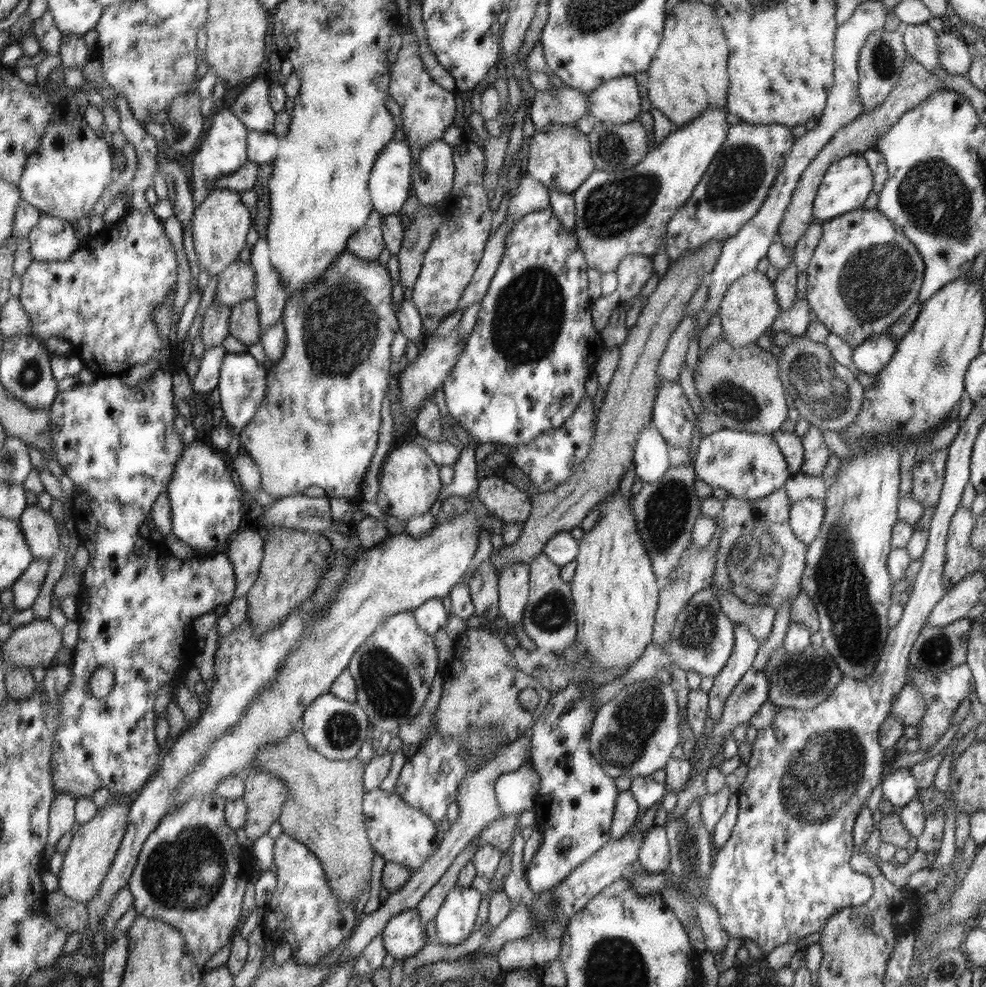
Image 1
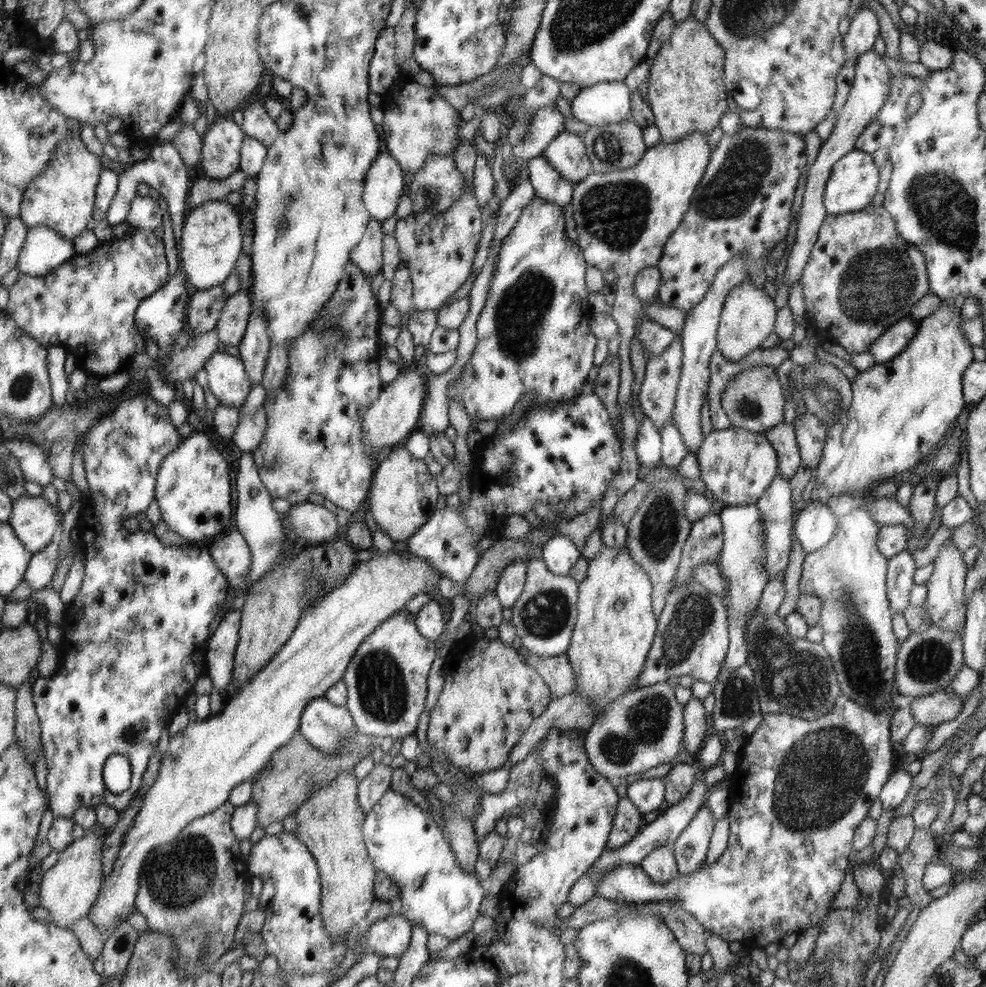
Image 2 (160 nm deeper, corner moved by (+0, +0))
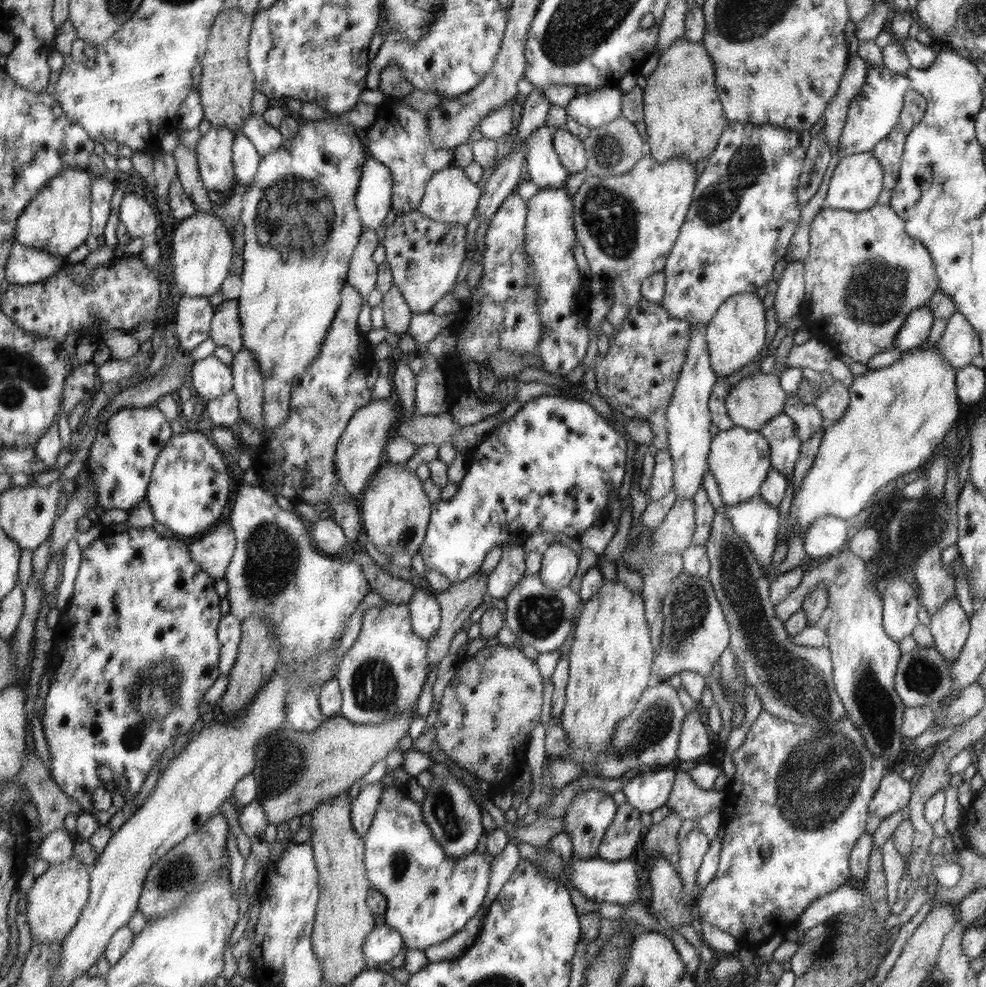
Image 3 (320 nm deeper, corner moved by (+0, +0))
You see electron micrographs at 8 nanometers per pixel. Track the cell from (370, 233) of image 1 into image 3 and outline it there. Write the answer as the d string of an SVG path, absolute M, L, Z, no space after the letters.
M366 228L362 231L361 240L349 264L348 283L352 284L362 297L368 297L376 288L376 264L372 262L372 252L376 246L378 236L371 228Z

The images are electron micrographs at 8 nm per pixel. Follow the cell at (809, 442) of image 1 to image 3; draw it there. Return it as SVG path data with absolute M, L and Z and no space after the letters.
M788 395L785 413L796 421L797 432L800 434L802 443L812 435L824 432L824 426L827 424L814 403L806 404L797 395Z

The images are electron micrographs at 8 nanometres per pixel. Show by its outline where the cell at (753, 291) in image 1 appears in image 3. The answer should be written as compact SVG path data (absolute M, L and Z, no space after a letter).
M755 292L734 295L717 311L705 326L705 339L712 370L719 376L728 376L750 364L766 344L766 314L762 300Z

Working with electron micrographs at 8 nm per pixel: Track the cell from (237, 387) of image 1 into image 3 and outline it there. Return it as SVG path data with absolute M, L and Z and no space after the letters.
M210 355L191 366L189 384L193 394L206 401L217 399L233 388L232 365L226 365Z

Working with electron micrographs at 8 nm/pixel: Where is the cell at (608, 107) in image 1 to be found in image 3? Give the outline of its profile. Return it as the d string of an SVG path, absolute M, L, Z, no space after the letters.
M615 86L589 89L589 93L577 94L565 107L576 123L589 130L613 123L622 117L624 92Z

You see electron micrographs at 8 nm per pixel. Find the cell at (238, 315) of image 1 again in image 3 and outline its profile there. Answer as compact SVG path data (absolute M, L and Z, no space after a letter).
M226 299L214 307L210 337L216 346L225 346L232 354L238 354L243 349L244 344L239 300Z

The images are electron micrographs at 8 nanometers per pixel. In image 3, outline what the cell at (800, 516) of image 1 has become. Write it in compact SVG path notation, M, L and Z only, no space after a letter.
M827 515L818 518L803 532L803 547L807 559L832 556L847 546L848 524L839 517Z

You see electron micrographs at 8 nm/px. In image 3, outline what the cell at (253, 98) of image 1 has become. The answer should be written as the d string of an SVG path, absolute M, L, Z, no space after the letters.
M250 116L240 129L240 132L252 141L262 157L280 148L286 141L281 131L270 125L263 116Z

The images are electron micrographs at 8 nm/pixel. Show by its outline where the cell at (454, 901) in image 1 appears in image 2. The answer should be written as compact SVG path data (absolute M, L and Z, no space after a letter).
M388 789L388 792L384 793L384 796L366 815L365 840L373 864L380 872L389 876L398 887L399 898L398 907L395 908L396 913L405 916L413 927L421 924L428 935L438 934L450 938L452 941L464 936L466 930L471 930L470 926L474 924L485 897L484 889L480 885L475 870L467 871L459 865L442 827L435 819L430 818L430 815L424 812L420 806L402 794Z

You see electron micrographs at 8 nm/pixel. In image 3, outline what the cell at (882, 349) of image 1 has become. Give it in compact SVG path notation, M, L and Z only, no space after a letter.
M928 304L913 311L905 320L904 326L898 331L895 348L910 351L921 346L930 336L930 329L935 319Z

